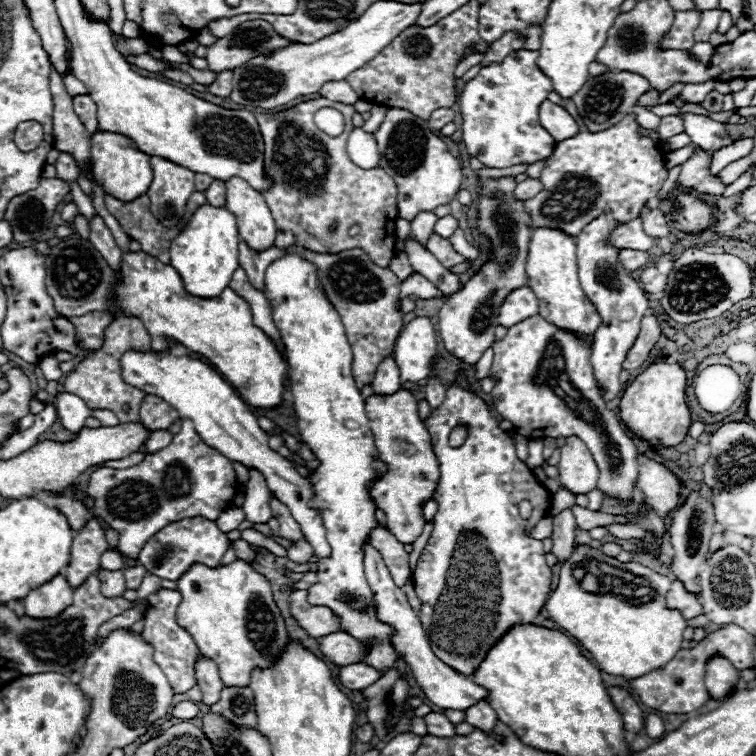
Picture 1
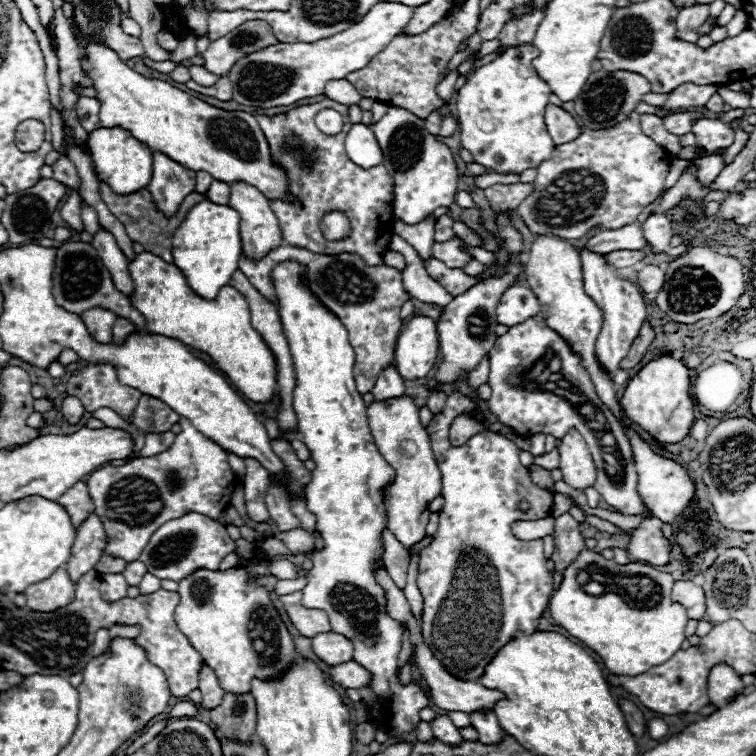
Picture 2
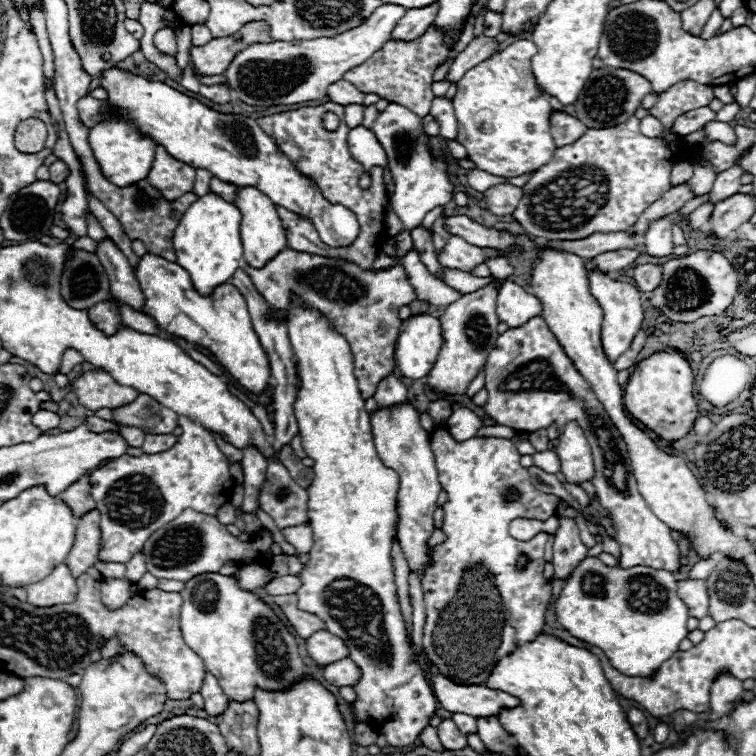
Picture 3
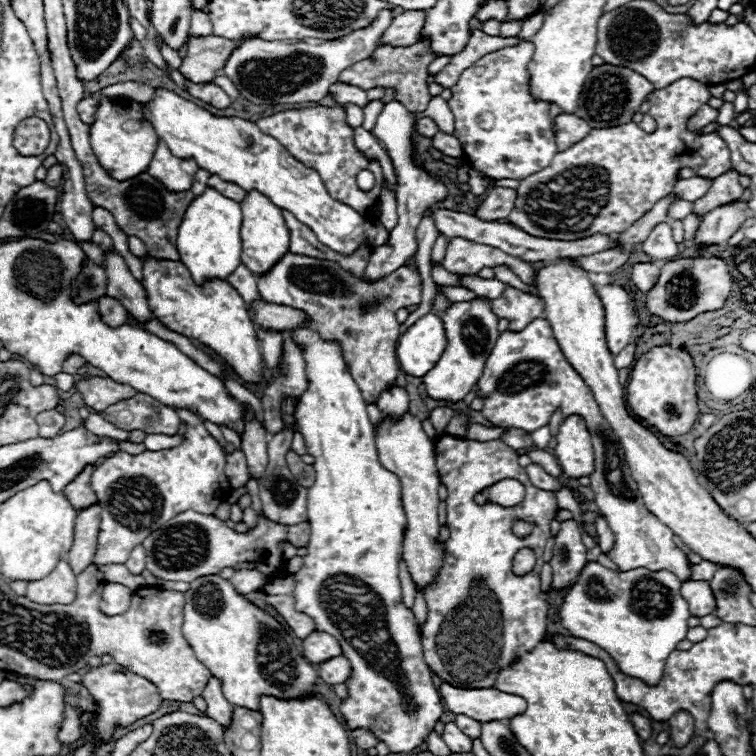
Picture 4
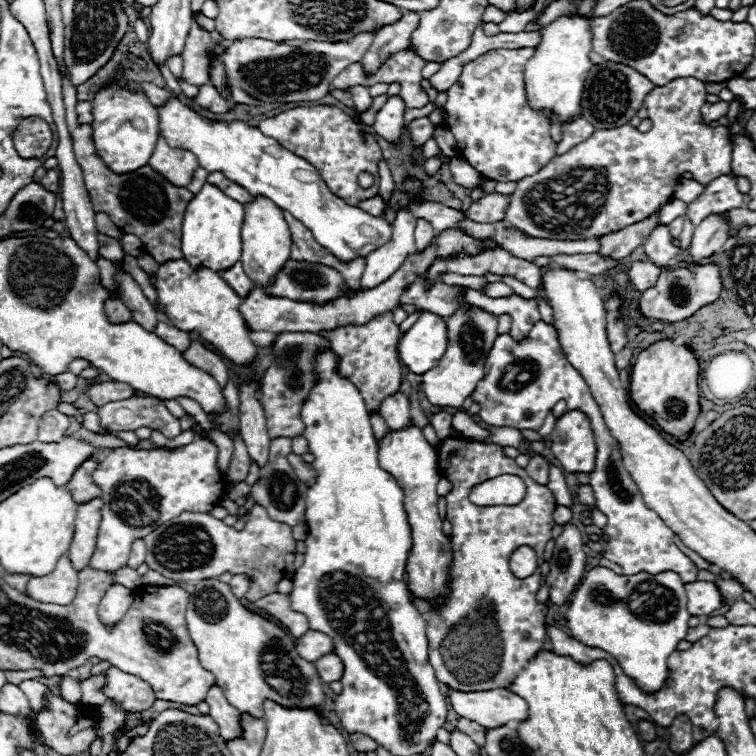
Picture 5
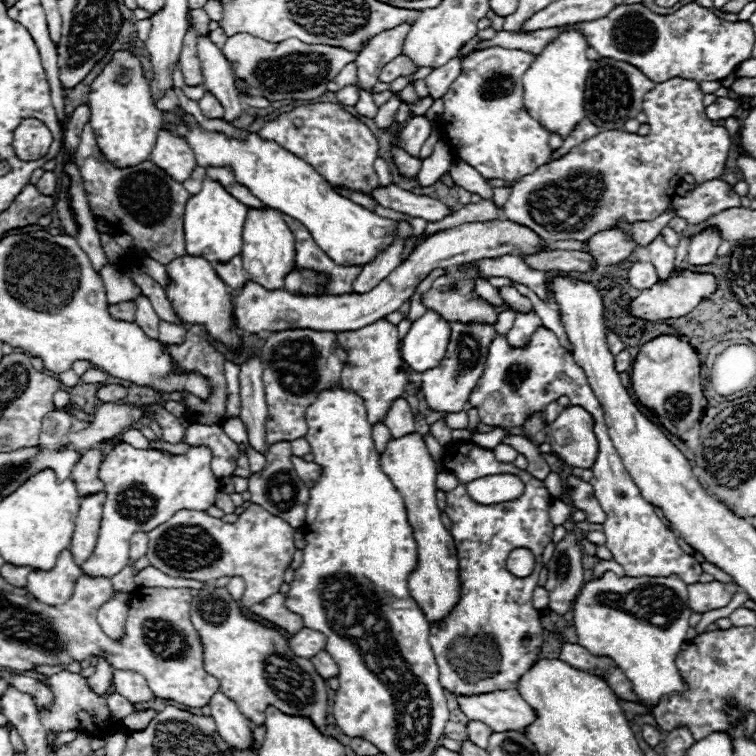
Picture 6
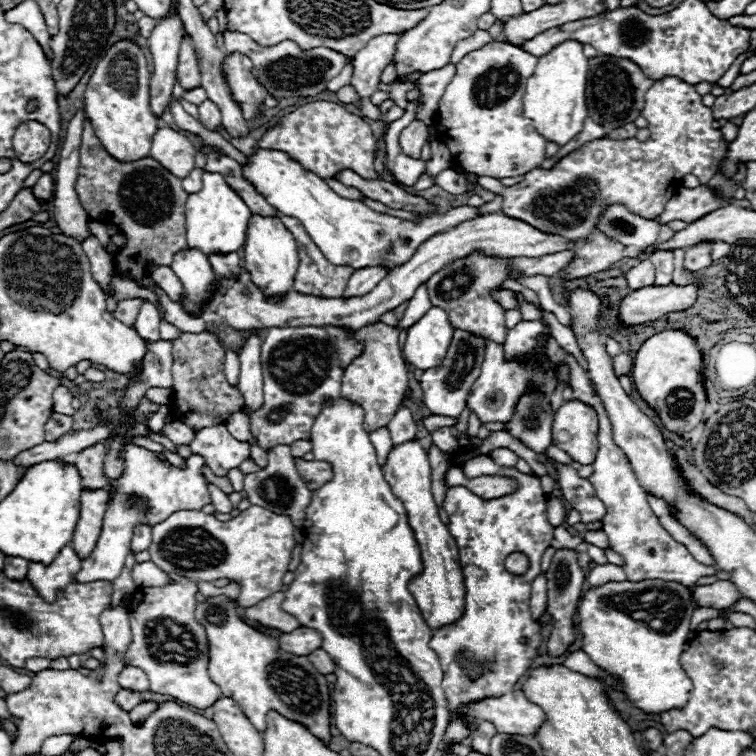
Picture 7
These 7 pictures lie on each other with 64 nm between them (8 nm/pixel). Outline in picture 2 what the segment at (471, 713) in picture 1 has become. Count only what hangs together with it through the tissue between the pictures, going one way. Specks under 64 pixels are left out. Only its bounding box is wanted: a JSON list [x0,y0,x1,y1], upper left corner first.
[470,710,504,744]

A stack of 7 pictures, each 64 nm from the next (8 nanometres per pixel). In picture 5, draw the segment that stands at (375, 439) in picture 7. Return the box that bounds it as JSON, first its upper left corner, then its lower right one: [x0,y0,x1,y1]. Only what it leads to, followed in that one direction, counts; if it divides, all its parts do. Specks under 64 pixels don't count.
[372,414,389,442]

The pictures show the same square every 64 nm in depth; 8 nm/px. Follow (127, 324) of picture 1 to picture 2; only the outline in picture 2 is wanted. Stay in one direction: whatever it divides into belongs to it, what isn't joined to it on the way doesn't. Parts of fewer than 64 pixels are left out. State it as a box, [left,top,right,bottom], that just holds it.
[66,318,142,420]

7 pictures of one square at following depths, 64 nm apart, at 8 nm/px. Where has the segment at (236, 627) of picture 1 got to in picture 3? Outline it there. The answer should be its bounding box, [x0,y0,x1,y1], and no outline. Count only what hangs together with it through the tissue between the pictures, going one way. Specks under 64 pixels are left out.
[180,572,310,702]

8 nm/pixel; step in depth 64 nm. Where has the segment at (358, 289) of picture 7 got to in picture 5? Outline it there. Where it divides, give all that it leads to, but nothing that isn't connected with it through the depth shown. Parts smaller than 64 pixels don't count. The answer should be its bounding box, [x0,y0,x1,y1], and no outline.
[360,210,416,290]

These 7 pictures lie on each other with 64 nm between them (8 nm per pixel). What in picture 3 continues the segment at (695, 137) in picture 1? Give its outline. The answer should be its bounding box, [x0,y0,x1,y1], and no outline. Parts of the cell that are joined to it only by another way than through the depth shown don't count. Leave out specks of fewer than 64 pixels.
[704,122,736,144]

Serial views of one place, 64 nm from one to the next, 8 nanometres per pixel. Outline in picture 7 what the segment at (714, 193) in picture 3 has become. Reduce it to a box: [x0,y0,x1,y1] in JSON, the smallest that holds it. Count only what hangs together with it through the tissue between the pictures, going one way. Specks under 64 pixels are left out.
[656,186,734,224]

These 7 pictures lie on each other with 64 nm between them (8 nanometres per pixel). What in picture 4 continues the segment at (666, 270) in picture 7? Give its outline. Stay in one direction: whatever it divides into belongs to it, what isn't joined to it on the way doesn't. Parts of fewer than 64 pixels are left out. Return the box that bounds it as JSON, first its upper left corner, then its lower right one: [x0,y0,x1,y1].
[642,222,680,262]

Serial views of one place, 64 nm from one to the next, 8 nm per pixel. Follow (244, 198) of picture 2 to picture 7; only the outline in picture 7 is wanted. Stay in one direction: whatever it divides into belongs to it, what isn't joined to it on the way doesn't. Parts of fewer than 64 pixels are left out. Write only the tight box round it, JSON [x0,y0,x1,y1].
[244,216,298,298]

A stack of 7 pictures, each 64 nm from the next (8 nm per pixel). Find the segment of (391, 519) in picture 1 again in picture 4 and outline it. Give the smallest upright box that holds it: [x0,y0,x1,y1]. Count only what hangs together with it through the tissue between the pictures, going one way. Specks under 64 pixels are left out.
[376,414,444,590]

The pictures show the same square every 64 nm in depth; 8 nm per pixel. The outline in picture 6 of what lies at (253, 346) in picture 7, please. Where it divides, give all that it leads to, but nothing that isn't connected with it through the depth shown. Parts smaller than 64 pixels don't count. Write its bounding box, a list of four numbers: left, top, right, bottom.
[240,356,268,452]

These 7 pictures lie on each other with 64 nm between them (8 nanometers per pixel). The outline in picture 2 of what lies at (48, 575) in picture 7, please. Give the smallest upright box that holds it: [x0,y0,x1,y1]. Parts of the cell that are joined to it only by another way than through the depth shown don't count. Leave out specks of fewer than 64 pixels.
[24,568,76,612]

